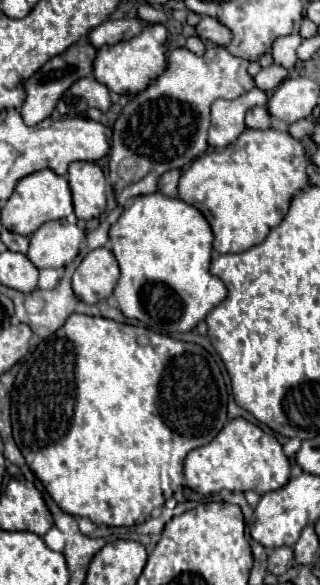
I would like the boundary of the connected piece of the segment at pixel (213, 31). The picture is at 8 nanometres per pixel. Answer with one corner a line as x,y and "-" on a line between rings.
203,16
199,20
199,24
195,26
197,30
197,36
209,44
215,44
215,46
227,46
231,42
231,32
215,18
211,16

